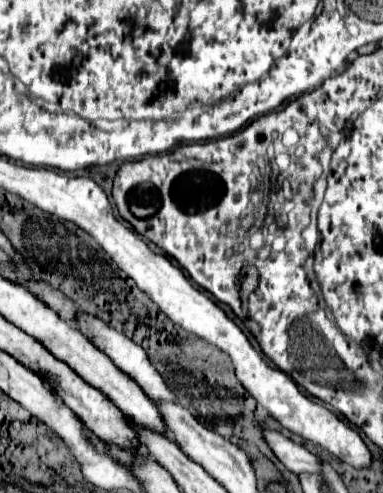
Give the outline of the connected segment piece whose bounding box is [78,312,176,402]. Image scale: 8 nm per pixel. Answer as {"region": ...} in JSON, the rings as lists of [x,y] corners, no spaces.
{"region":[[[80,312],[80,314],[78,314],[78,322],[80,322],[82,330],[90,336],[90,340],[94,340],[94,344],[96,344],[106,356],[110,356],[110,360],[112,360],[118,368],[122,368],[122,372],[126,372],[132,380],[138,382],[138,386],[146,392],[146,396],[158,398],[158,400],[172,400],[172,402],[176,402],[172,390],[166,386],[166,382],[162,380],[162,376],[158,374],[158,370],[152,366],[152,362],[148,360],[148,356],[146,356],[146,352],[144,352],[142,346],[134,344],[130,338],[126,338],[124,334],[120,334],[120,332],[108,328],[108,326],[102,324],[98,318],[88,316],[86,312]]]}

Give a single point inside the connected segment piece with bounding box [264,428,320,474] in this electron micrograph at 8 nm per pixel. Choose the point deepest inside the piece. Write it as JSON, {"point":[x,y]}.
{"point":[295,457]}

